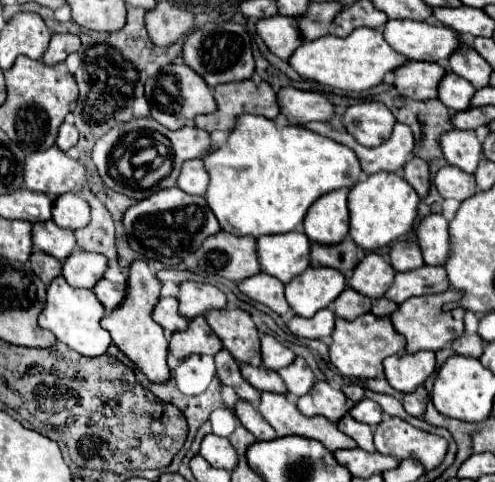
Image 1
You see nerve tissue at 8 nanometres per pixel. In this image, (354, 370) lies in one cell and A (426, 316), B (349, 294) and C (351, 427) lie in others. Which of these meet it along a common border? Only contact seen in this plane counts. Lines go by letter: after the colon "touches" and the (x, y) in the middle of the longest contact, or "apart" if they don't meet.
A: touches (398, 332)
B: touches (354, 318)
C: apart

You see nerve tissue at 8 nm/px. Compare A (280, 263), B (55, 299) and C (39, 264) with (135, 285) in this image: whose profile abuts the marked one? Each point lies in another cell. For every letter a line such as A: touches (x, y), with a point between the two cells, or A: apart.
A: apart
B: touches (105, 328)
C: apart

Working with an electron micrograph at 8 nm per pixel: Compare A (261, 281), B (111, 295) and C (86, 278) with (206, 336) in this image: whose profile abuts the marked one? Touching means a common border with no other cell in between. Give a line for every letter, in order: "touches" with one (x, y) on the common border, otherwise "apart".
A: apart
B: apart
C: apart

